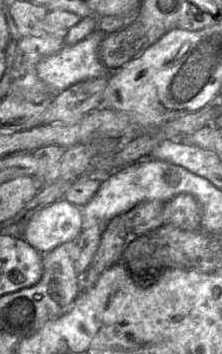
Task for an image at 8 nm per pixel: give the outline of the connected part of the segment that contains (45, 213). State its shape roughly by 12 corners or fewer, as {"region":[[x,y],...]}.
{"region":[[63,198],[36,212],[22,239],[42,254],[78,239],[81,208]]}

